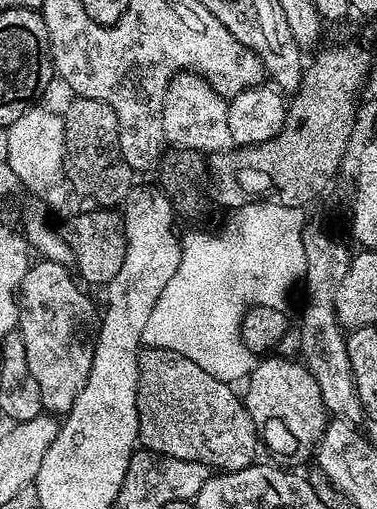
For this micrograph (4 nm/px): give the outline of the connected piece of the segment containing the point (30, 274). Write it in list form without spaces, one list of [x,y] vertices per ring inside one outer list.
[[[39,260],[31,264],[25,272],[18,288],[19,324],[17,337],[23,342],[25,360],[29,364],[29,372],[33,380],[37,380],[37,388],[41,392],[41,404],[44,411],[51,416],[63,416],[70,410],[77,392],[85,386],[85,380],[91,367],[93,349],[92,331],[83,327],[83,322],[91,318],[91,302],[83,295],[83,290],[71,279],[68,267],[62,262]]]

